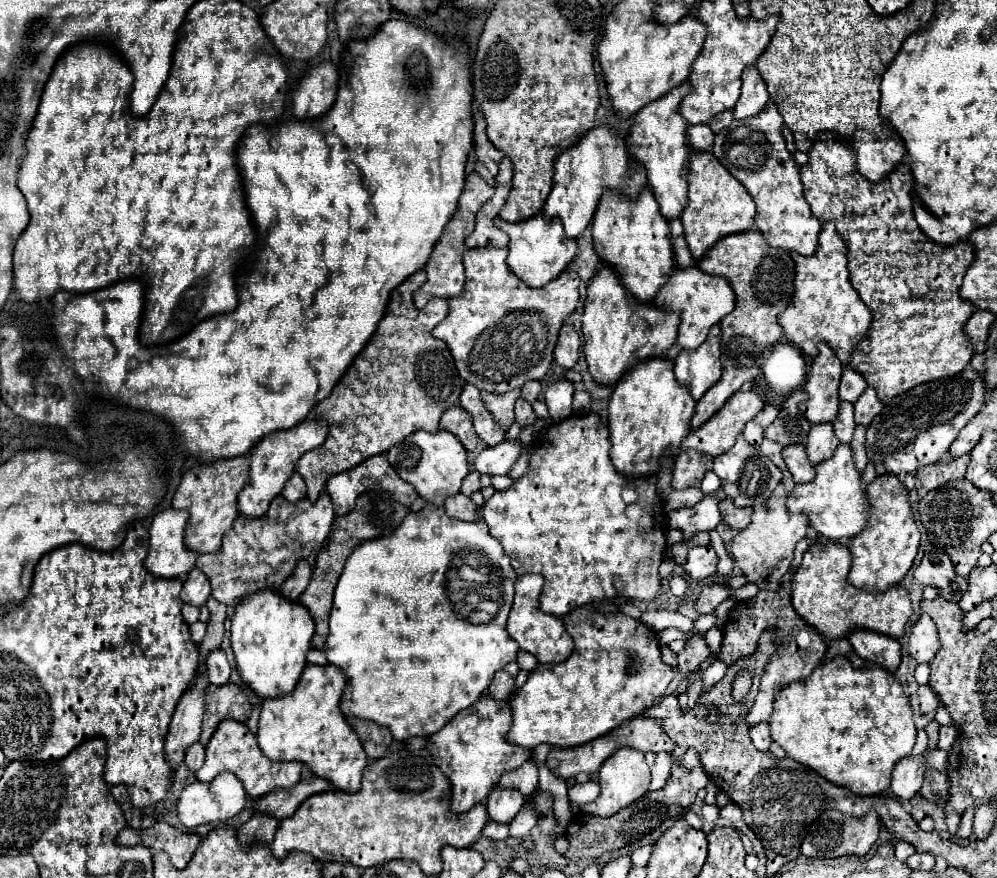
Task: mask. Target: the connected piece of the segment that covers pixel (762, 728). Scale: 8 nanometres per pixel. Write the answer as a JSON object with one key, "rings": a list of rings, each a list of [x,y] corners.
{"rings":[[[761,722],[761,724],[755,724],[751,728],[751,740],[755,744],[757,750],[769,750],[771,746],[771,736],[769,736],[769,722]]]}

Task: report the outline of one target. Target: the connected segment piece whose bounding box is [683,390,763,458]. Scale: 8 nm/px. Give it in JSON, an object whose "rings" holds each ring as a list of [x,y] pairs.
{"rings":[[[753,390],[735,392],[725,406],[711,416],[699,430],[691,432],[685,440],[685,448],[695,448],[709,456],[719,456],[733,448],[737,434],[743,432],[743,426],[755,418],[755,414],[763,408],[763,400]]]}

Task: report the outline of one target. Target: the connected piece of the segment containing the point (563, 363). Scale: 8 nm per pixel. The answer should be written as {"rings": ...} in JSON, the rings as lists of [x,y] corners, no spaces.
{"rings":[[[563,324],[559,332],[559,342],[555,346],[555,362],[565,370],[573,368],[579,360],[579,346],[581,346],[581,340],[575,328],[571,324]]]}

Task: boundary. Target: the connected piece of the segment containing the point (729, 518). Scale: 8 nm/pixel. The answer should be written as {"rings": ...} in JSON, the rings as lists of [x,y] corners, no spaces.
{"rings":[[[729,498],[721,500],[719,510],[721,510],[723,522],[729,524],[731,528],[737,528],[737,530],[743,530],[743,528],[749,524],[751,514],[753,514],[751,508],[735,508],[735,506],[733,506],[733,500],[729,500]]]}

